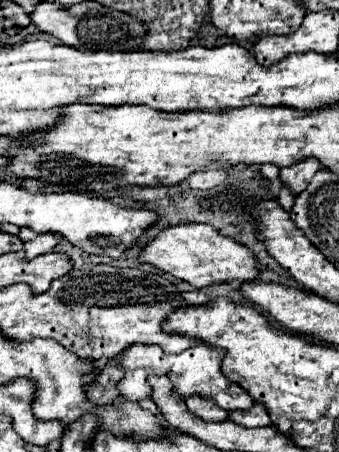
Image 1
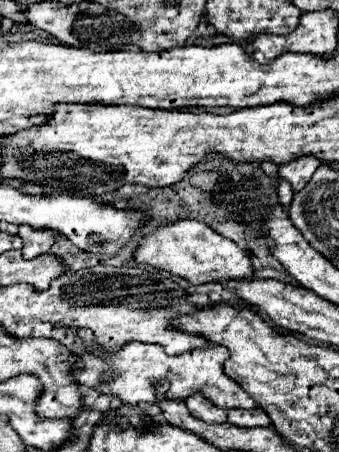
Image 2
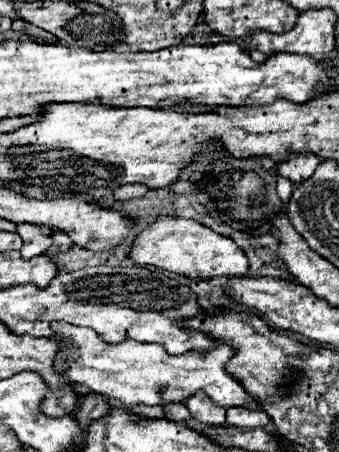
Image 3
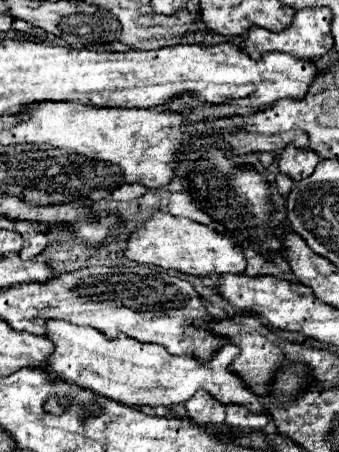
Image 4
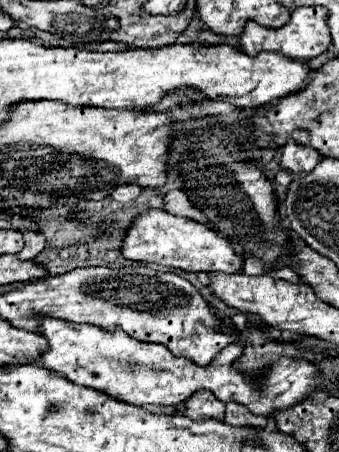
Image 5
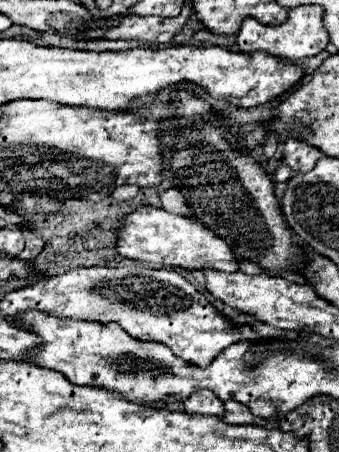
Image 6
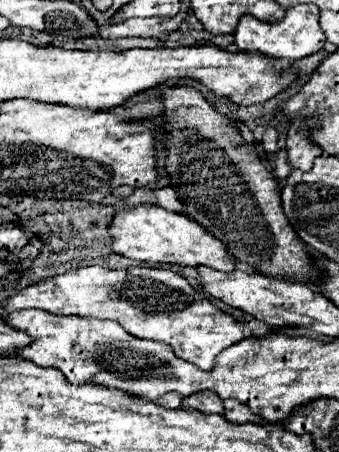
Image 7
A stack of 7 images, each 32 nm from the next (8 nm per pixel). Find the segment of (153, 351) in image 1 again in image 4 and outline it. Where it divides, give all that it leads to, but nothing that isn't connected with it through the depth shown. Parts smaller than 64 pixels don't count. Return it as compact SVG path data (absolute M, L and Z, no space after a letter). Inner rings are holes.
M46 320L46 338L50 338L54 344L54 352L46 358L46 368L50 368L62 380L90 388L128 406L176 406L186 402L196 390L202 388L222 404L242 404L250 412L268 410L264 398L256 396L246 382L230 370L232 360L240 352L240 348L234 344L226 344L212 356L212 360L200 364L192 356L172 356L160 344L142 344L124 334L108 338L96 328L76 326L64 320Z

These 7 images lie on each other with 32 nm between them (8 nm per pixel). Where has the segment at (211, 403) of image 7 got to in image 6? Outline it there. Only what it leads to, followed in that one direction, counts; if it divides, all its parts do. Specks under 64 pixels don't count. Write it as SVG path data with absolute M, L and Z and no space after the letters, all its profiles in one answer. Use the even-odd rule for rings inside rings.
M200 390L194 392L188 400L182 402L184 410L192 414L214 414L214 416L224 416L224 404L222 400L210 392L210 390Z

